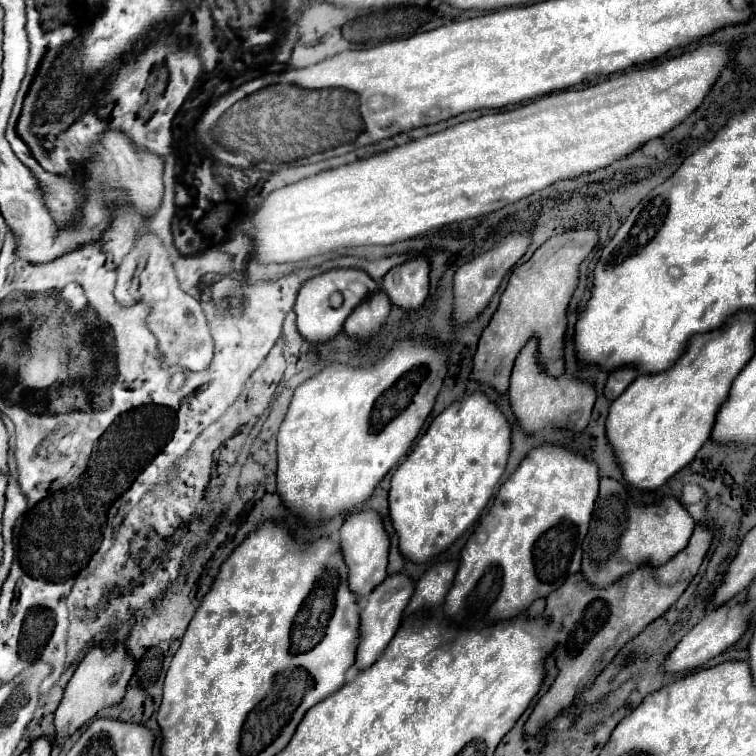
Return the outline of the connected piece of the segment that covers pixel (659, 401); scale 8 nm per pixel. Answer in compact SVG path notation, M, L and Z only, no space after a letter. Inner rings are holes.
M741 311L731 319L727 319L723 327L693 337L689 341L685 355L669 371L657 375L637 375L637 379L611 403L605 431L609 445L613 447L615 453L615 463L621 467L623 477L629 485L643 491L655 491L663 483L667 483L677 471L681 471L687 463L691 463L695 453L709 439L713 429L713 419L721 403L727 399L733 379L739 375L739 371L755 353L753 323L755 323L755 313Z

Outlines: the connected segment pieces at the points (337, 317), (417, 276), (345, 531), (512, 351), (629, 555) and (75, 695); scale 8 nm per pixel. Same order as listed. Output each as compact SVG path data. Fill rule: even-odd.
M333 269L327 271L319 277L313 277L309 281L305 281L305 285L301 287L297 301L295 301L295 313L297 313L297 331L299 335L309 341L309 343L327 343L331 341L343 327L345 319L351 315L351 311L361 305L365 301L365 297L375 295L379 289L379 285L365 273L359 269ZM331 293L341 293L343 295L343 307L339 309L331 309L329 307L329 295Z
M413 259L393 267L383 277L381 291L403 311L419 309L429 293L429 263L425 259Z
M357 511L347 517L341 527L341 553L349 569L349 589L361 601L387 577L387 555L389 555L389 535L383 527L381 517L375 511Z
M593 227L563 233L551 237L533 253L527 263L513 269L499 307L479 339L477 353L473 357L473 371L469 375L471 381L491 385L499 395L507 393L509 371L513 369L519 351L533 337L537 339L537 363L547 371L547 375L561 377L565 373L563 343L567 329L567 305L577 287L579 263L589 255L595 243L597 233Z
M601 479L599 497L591 519L589 533L583 543L581 573L593 587L609 587L643 563L657 569L687 547L695 521L677 499L669 497L651 507L639 507L631 501L627 489L615 479Z
M101 647L89 649L79 667L75 669L71 681L65 687L65 695L55 711L55 743L63 745L79 727L91 721L101 709L117 705L125 697L125 687L135 671L133 659L127 655L125 647L115 647L113 651L103 651Z

